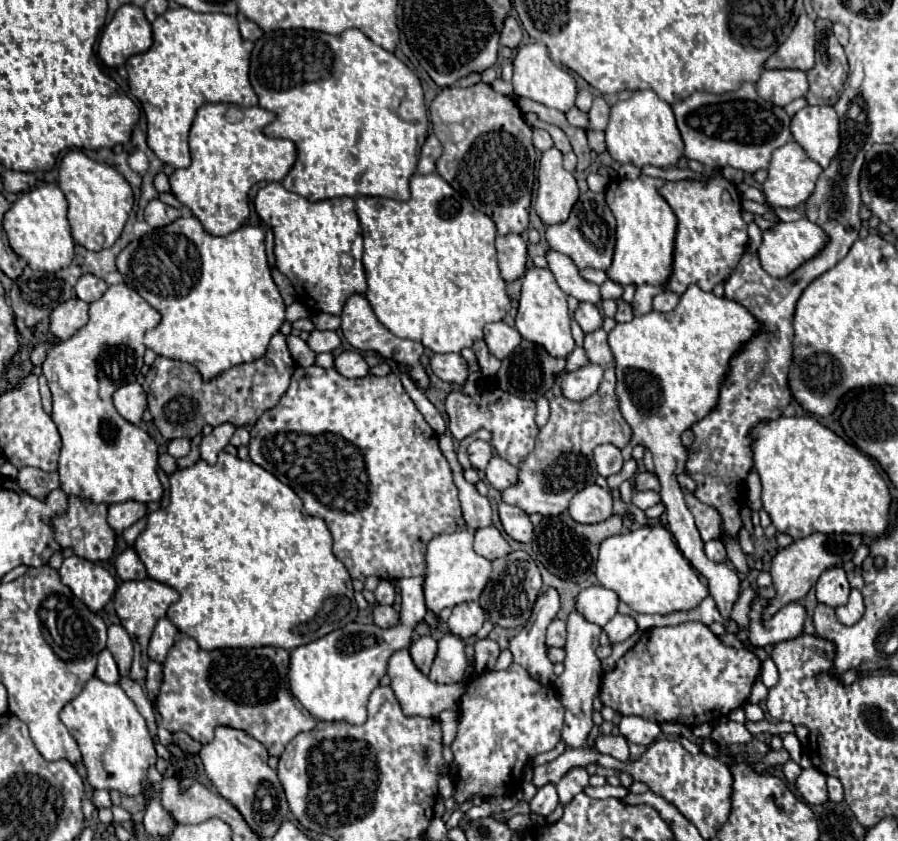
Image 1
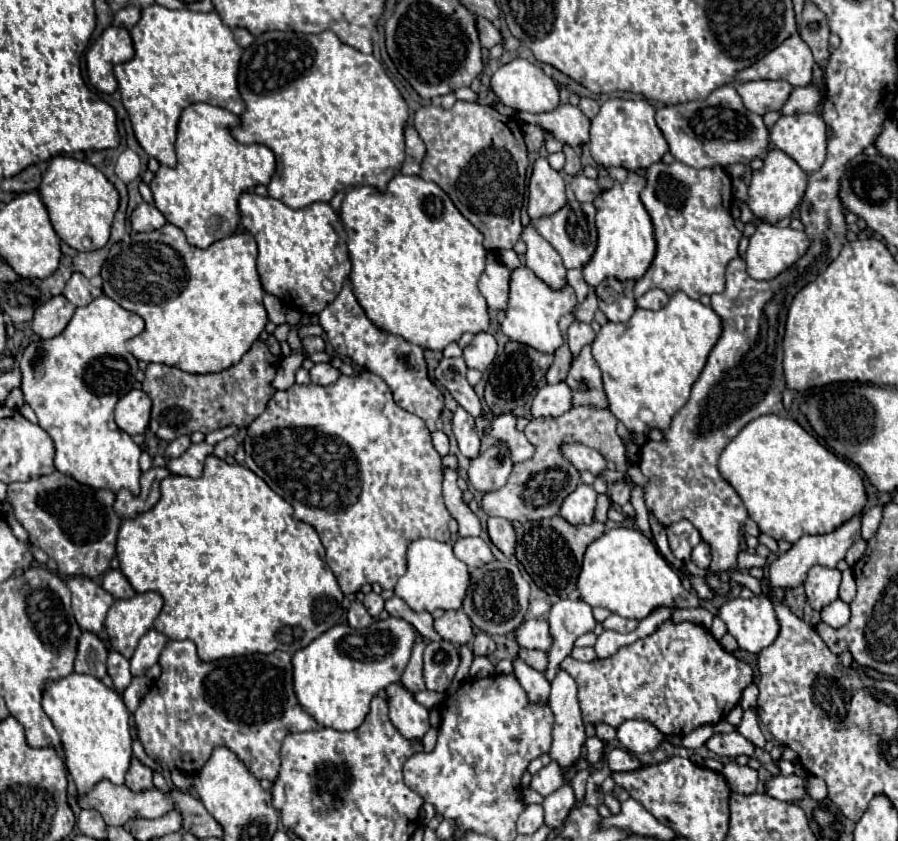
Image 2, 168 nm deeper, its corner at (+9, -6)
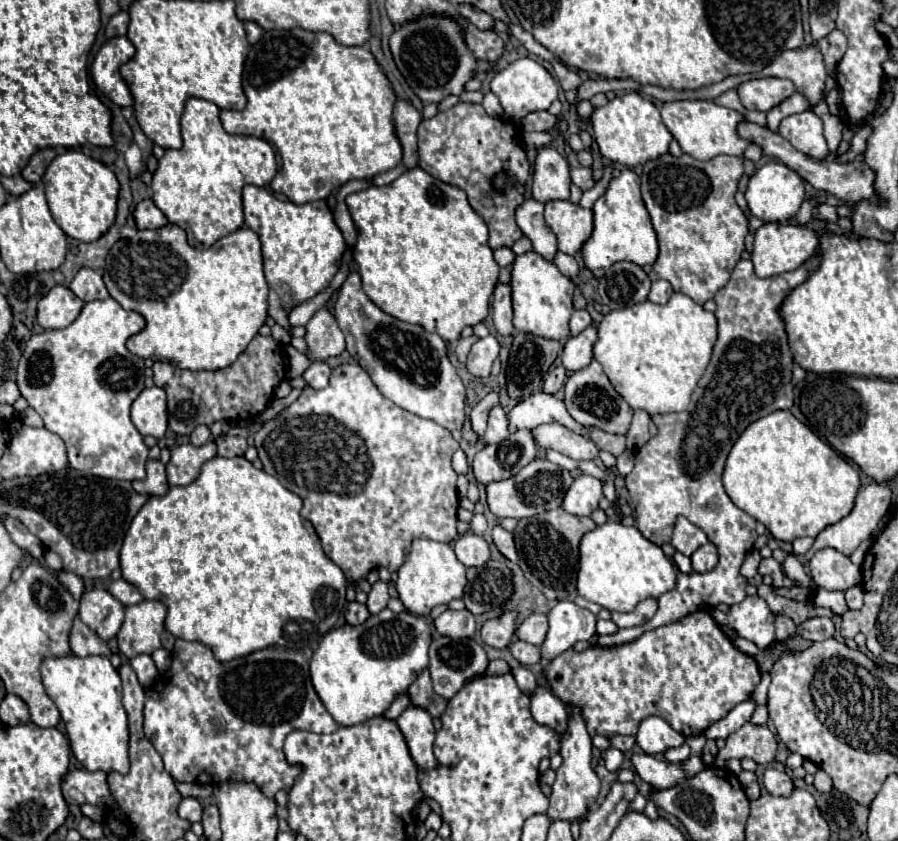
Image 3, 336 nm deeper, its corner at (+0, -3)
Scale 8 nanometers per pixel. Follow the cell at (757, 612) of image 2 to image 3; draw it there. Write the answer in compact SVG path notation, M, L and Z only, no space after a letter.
M747 596L743 602L733 604L729 612L715 608L711 616L717 624L731 624L739 636L755 642L759 648L775 640L775 614L759 596Z

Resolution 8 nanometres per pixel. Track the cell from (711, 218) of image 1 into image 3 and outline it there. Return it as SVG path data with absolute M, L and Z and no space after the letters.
M663 154L657 160L649 160L643 166L641 174L641 196L649 210L653 228L659 240L659 256L649 272L649 278L655 280L669 280L675 292L689 296L697 304L705 304L715 296L719 288L723 288L729 278L731 270L741 258L745 250L745 236L747 236L747 216L735 202L737 182L743 176L743 158L737 156L715 156L707 162L695 160L689 154L679 158L671 154Z

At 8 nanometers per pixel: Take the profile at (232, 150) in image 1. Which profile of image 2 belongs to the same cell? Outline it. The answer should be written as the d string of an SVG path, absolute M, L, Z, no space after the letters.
M194 103L184 109L180 123L178 123L178 139L176 139L176 155L178 163L174 169L160 167L154 175L150 189L154 195L156 207L164 213L168 223L180 227L186 233L186 239L190 245L206 249L214 241L220 241L224 237L230 237L234 229L238 227L240 215L238 215L238 197L256 185L268 185L274 169L276 169L276 157L266 145L242 145L232 137L232 127L240 125L240 117L208 103Z

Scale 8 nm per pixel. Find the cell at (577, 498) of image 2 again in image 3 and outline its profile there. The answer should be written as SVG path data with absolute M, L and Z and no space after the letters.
M581 474L573 480L569 486L565 498L563 498L563 510L575 516L589 516L593 510L597 510L597 504L603 496L601 482L593 476Z

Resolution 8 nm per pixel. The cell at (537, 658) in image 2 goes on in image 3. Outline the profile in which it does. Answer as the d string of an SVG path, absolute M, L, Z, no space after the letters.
M513 640L513 642L509 644L509 652L511 652L511 656L513 656L519 664L523 664L523 666L537 664L537 662L541 660L539 648L533 646L533 644L527 644L527 642L523 642L523 640Z

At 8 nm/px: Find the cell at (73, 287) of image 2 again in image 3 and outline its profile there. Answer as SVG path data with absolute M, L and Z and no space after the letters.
M81 268L71 286L69 286L77 298L81 298L83 302L91 302L91 300L105 300L109 296L105 284L103 284L103 278L101 274L97 274L95 270L91 268Z

